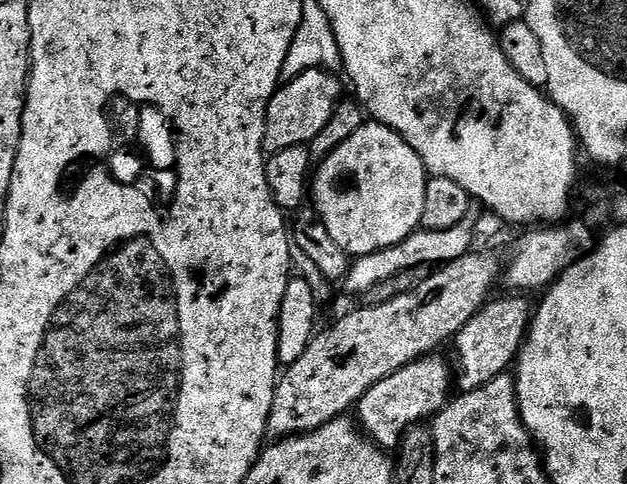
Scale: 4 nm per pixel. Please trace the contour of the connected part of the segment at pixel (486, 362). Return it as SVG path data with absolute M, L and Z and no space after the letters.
M508 294L501 300L489 299L466 326L454 337L456 344L456 360L458 365L458 388L460 392L478 390L478 386L486 386L495 376L505 375L515 365L520 348L528 339L528 330L532 327L533 309L528 308L529 297L524 294Z

